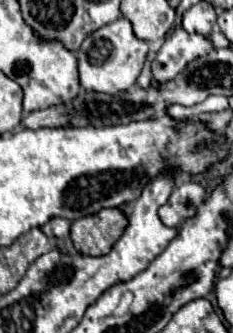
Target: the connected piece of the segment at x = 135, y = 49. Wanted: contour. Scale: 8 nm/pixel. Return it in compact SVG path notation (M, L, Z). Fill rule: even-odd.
M120 17L100 27L98 31L94 31L92 35L84 39L80 51L76 53L80 85L86 91L100 91L100 93L110 93L110 95L118 91L126 91L136 83L142 71L146 53L148 53L148 43L142 39L136 39L136 35L132 33L132 23Z

